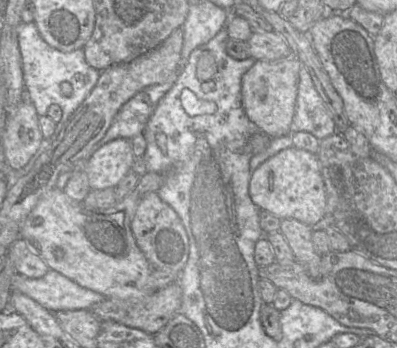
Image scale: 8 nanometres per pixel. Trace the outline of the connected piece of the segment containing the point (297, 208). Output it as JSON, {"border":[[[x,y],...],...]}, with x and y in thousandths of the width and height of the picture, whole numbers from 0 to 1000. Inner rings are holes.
{"border":[[[741,420],[675,454],[635,497],[627,517],[635,580],[705,629],[746,629],[776,649],[806,635],[821,612],[821,555],[796,443]]]}

